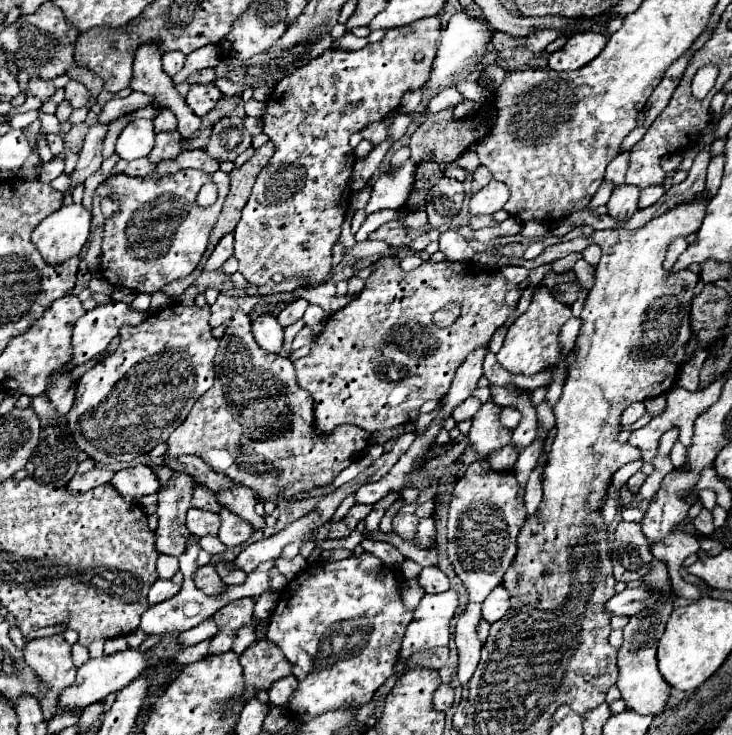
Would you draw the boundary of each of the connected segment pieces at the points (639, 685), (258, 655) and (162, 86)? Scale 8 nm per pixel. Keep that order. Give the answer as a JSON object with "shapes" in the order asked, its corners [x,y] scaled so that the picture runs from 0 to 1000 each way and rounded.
{"shapes":[[[[893,820],[880,834],[872,834],[861,839],[861,848],[852,853],[852,875],[844,883],[844,910],[847,921],[842,935],[850,943],[850,951],[861,967],[869,967],[874,973],[902,973],[910,965],[910,956],[915,951],[918,935],[904,924],[899,907],[896,907],[896,878],[910,856],[910,845],[918,834],[918,820]]],[[[366,869],[344,875],[331,891],[328,905],[333,910],[336,943],[331,954],[347,951],[347,937],[366,937],[377,924],[399,916],[399,905],[393,905],[385,886]]],[[[199,59],[186,69],[180,124],[191,124],[208,132],[208,143],[216,148],[232,148],[243,162],[243,178],[249,186],[260,186],[273,173],[273,159],[262,156],[254,132],[246,129],[235,107],[221,94],[221,72],[213,59]]]]}

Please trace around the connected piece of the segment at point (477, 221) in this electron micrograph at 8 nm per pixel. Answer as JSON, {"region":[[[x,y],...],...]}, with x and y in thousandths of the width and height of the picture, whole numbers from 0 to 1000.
{"region":[[[645,293],[642,295],[642,312],[661,312],[661,309],[675,309],[678,301],[672,293]]]}

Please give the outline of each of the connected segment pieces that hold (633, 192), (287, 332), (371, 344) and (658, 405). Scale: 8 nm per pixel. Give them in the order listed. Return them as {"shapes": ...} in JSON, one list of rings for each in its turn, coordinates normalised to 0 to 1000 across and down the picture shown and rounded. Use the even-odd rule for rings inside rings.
{"shapes":[[[[866,252],[842,254],[828,279],[831,290],[836,290],[836,295],[842,295],[844,301],[858,301],[858,295],[863,295],[869,290],[872,265],[874,265],[874,257]]],[[[413,434],[407,435],[404,439],[388,448],[388,471],[387,475],[389,480],[395,482],[399,478],[399,464],[404,454],[417,444]]],[[[536,344],[522,347],[511,358],[511,369],[505,371],[495,399],[473,418],[451,429],[423,480],[400,493],[404,521],[418,529],[429,543],[429,567],[434,576],[434,589],[448,592],[470,576],[486,578],[503,589],[514,589],[522,584],[536,584],[541,578],[568,573],[571,559],[582,546],[601,546],[612,535],[617,513],[637,488],[637,483],[669,464],[675,450],[691,439],[697,423],[708,415],[710,404],[710,388],[694,385],[680,369],[656,366],[653,361],[639,355],[579,355],[574,363],[555,371],[546,366],[546,358]],[[615,410],[631,412],[631,426],[620,442],[601,448],[590,439],[590,429],[598,418],[607,418]]],[[[902,537],[895,541],[884,543],[881,547],[883,561],[891,567],[896,567],[904,563],[910,556],[910,540]]]]}

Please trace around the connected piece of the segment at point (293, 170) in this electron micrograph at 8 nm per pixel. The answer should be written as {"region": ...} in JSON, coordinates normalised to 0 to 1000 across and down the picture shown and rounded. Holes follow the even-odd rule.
{"region":[[[583,23],[568,29],[568,34],[533,39],[522,56],[505,59],[492,69],[448,67],[404,99],[380,110],[358,156],[358,178],[374,195],[374,214],[355,233],[344,265],[320,312],[320,350],[328,358],[325,369],[339,385],[361,388],[374,371],[385,371],[388,377],[421,374],[421,390],[432,390],[454,371],[454,336],[464,322],[464,309],[475,284],[475,244],[486,219],[475,189],[505,167],[527,162],[530,154],[538,154],[546,146],[549,129],[557,121],[571,121],[585,110],[604,37],[607,31],[601,23]],[[568,72],[579,72],[579,80],[568,83]]]}

